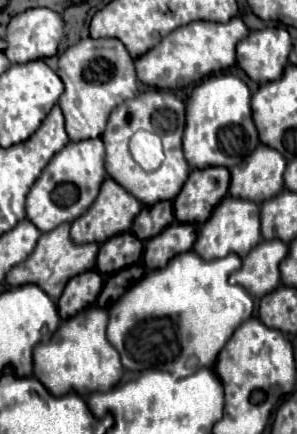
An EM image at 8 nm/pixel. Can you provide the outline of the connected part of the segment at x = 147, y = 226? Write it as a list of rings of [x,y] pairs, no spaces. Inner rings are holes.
[[[171,200],[157,202],[153,206],[143,206],[137,220],[133,222],[133,234],[139,240],[149,240],[149,238],[161,234],[173,220],[175,220],[175,216],[173,216]]]

